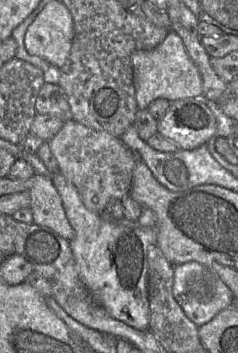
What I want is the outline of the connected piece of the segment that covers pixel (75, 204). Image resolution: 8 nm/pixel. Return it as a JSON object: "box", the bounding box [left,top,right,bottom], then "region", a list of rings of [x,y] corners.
{"box":[50,171,156,330],"region":[[[59,171],[50,176],[61,196],[66,217],[75,231],[75,237],[69,243],[81,282],[110,316],[136,330],[147,330],[147,252],[149,247],[156,245],[156,227],[130,228],[108,222],[85,207],[76,187]]]}

